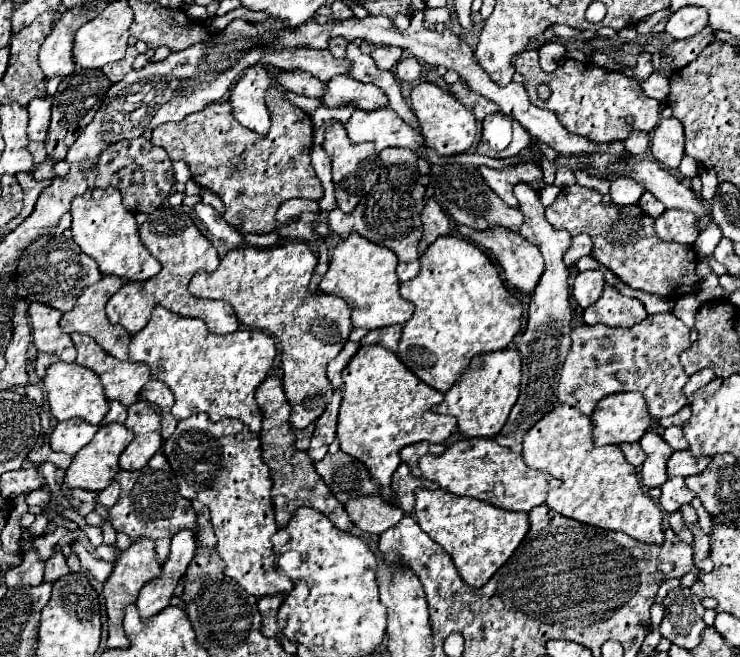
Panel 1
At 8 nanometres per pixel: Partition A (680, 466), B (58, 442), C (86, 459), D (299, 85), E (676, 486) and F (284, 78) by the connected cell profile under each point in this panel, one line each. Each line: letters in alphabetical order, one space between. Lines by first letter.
A
B
C
D F
E

